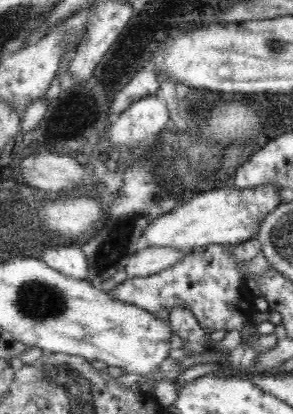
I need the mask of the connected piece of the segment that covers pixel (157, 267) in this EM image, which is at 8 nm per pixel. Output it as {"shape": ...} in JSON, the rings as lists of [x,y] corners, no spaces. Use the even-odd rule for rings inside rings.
{"shape":[[[147,247],[135,252],[128,261],[127,277],[149,277],[171,267],[185,252],[172,247]]]}

